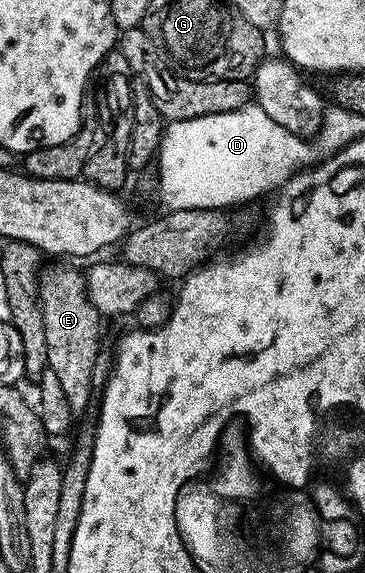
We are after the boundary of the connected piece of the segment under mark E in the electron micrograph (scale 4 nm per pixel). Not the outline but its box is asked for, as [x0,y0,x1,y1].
[40,269,103,418]

